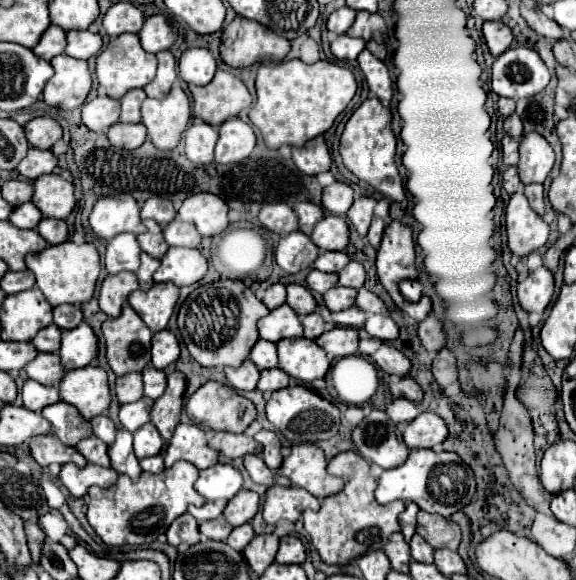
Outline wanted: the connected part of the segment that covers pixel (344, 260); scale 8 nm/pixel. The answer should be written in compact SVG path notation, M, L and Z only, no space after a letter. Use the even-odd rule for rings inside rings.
M320 251L314 261L314 269L326 273L338 273L344 265L348 265L350 257L344 251Z

